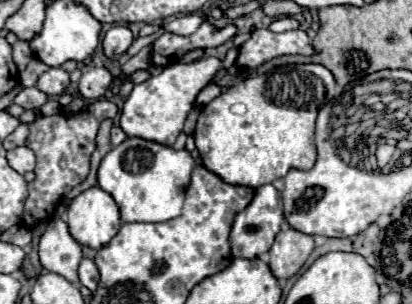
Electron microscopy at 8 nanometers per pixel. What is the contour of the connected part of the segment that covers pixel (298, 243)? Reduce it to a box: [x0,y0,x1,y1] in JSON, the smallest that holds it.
[269,229,313,279]

